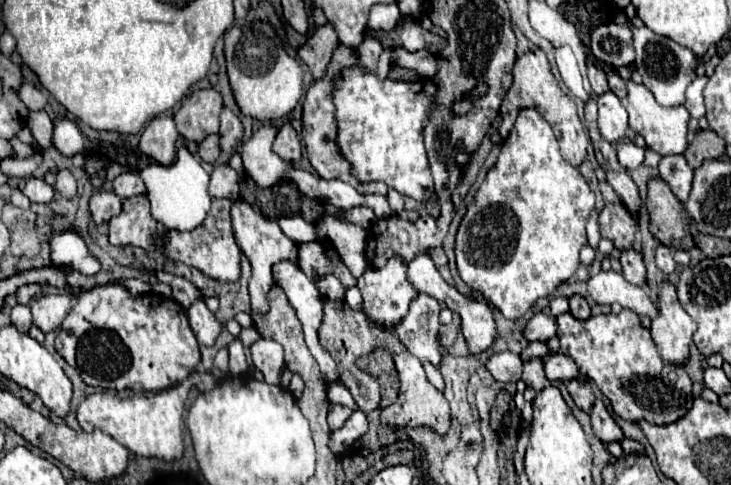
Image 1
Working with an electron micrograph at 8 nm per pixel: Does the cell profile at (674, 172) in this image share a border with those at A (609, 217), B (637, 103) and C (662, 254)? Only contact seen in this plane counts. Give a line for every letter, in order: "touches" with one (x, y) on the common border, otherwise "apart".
A: apart
B: touches (672, 154)
C: apart

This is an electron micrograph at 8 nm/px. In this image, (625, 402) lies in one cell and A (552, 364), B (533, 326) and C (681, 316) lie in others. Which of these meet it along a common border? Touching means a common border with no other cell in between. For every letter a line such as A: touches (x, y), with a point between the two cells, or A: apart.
A: touches (572, 361)
B: touches (557, 327)
C: touches (657, 349)

